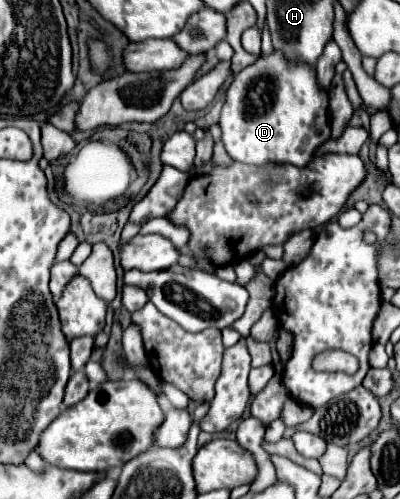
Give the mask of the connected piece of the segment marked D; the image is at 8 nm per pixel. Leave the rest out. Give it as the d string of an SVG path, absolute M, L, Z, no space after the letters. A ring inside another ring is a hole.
M272 52L268 58L258 58L252 66L244 68L226 92L226 102L220 116L222 128L222 142L228 154L242 164L264 166L266 162L284 162L304 168L310 160L314 150L330 138L330 124L328 124L328 94L316 86L316 70L306 68L304 64L288 64L280 52ZM256 86L270 86L266 96L252 98L250 92Z

